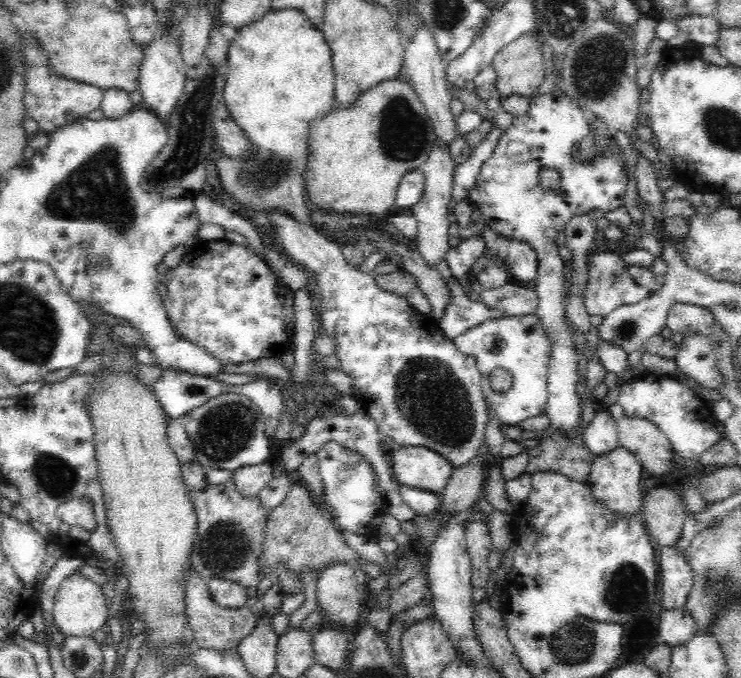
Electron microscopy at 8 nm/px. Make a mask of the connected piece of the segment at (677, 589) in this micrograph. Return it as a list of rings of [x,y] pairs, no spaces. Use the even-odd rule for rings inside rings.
[[[678,544],[664,546],[660,552],[662,574],[662,606],[666,610],[680,610],[688,602],[690,590],[694,590],[694,570],[686,560],[686,552]]]

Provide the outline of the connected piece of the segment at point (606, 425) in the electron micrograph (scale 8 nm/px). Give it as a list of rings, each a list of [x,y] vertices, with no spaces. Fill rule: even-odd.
[[[600,408],[594,416],[594,420],[588,424],[588,428],[584,430],[584,444],[586,448],[598,456],[602,452],[610,452],[614,450],[618,444],[618,426],[616,420],[610,412],[610,408]]]

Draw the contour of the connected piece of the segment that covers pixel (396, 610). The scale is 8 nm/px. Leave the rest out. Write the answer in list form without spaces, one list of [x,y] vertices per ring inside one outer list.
[[[416,574],[414,578],[410,578],[404,586],[400,586],[390,600],[388,606],[388,614],[390,614],[390,624],[394,620],[394,616],[398,616],[400,612],[406,612],[410,608],[414,608],[416,604],[422,604],[422,598],[428,594],[428,578],[422,574]]]

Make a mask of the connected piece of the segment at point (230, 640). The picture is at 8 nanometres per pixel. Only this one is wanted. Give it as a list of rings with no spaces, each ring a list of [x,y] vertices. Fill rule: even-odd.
[[[190,570],[190,578],[186,584],[186,616],[190,620],[190,628],[194,630],[194,642],[190,646],[192,652],[200,650],[238,650],[238,644],[258,626],[262,616],[252,614],[248,608],[230,610],[216,604],[210,596],[208,582],[204,582],[194,570]]]

